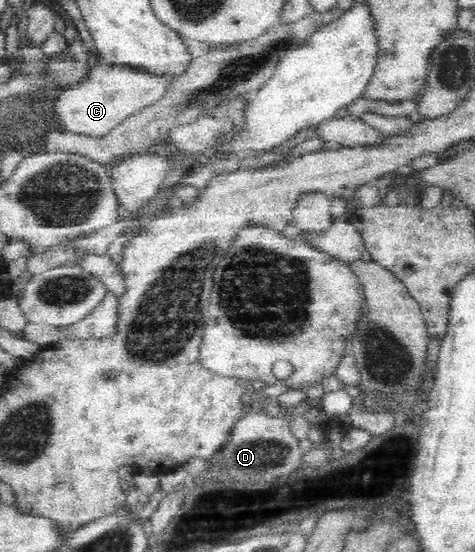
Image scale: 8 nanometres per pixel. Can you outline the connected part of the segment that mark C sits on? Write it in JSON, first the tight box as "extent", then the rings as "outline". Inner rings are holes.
{"extent":[52,62,172,137],"outline":[[[100,62],[91,67],[88,78],[79,85],[62,90],[52,112],[63,132],[103,137],[133,113],[161,99],[172,81],[167,76],[147,74],[126,65]]]}

